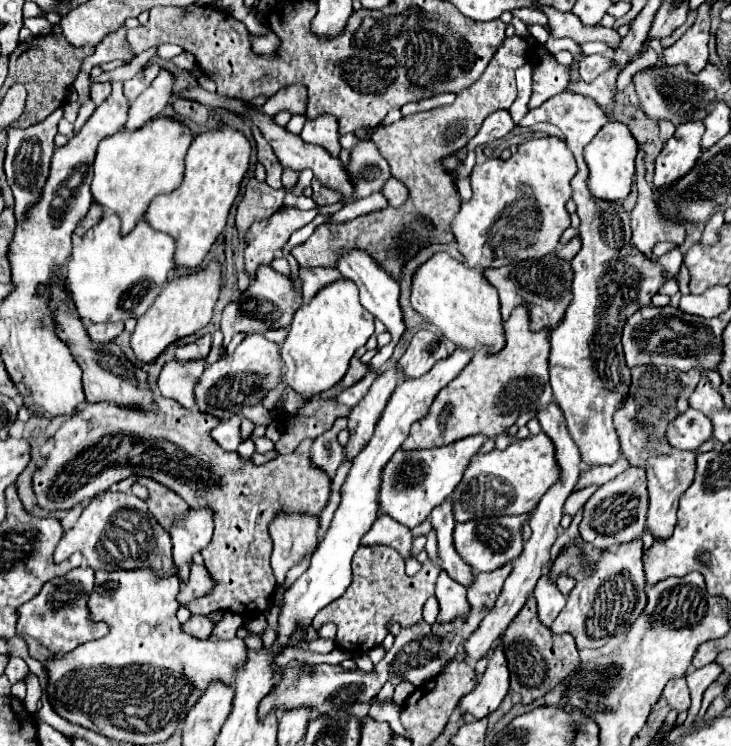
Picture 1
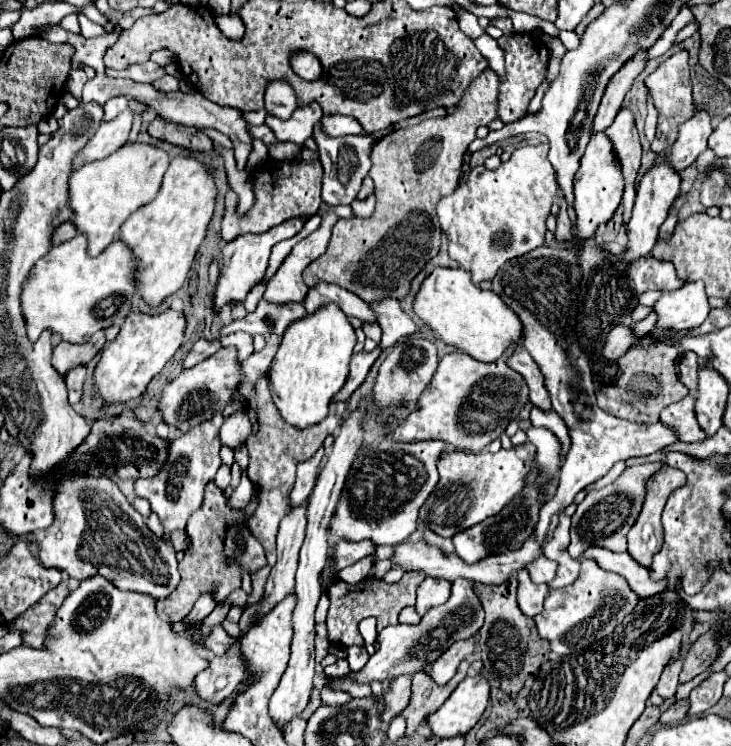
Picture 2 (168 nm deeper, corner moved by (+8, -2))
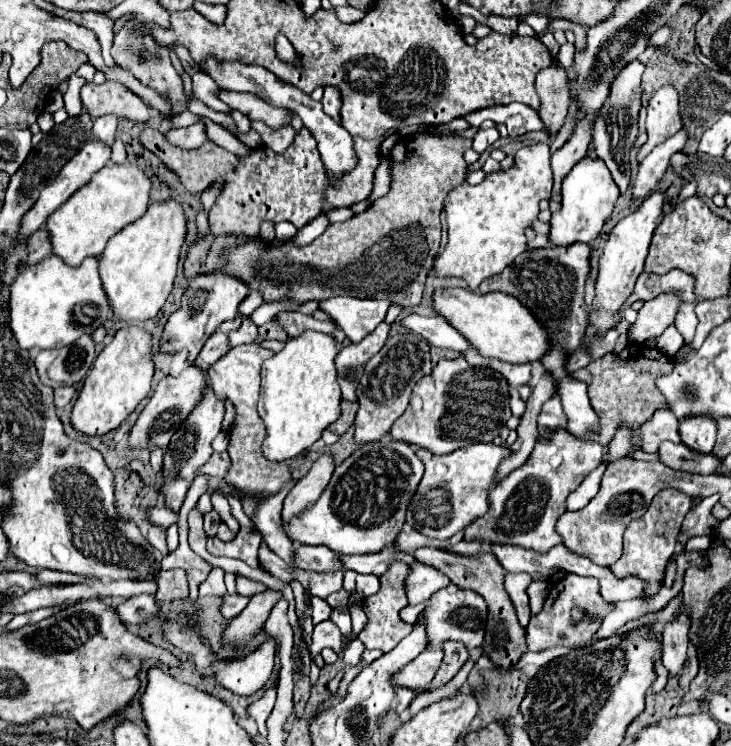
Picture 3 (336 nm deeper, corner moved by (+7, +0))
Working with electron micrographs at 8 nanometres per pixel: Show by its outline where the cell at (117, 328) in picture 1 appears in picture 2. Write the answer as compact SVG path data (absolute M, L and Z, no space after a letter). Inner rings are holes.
M104 332L92 334L92 338L86 344L60 342L52 352L52 366L58 374L66 376L68 370L74 370L76 366L86 366L104 348L104 344Z

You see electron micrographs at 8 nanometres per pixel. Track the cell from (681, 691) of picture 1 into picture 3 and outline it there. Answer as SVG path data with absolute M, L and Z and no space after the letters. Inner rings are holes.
M689 620L685 624L679 622L671 622L665 626L663 630L663 656L661 656L661 664L669 670L671 676L677 676L685 664L687 658L687 638L689 632Z

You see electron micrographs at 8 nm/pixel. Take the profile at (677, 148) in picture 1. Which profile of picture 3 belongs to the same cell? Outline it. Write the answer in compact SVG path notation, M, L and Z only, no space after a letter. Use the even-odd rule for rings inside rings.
M653 192L643 200L639 210L625 216L609 234L603 256L599 258L599 276L597 276L597 294L589 310L589 320L597 328L597 334L603 336L609 328L613 328L621 320L621 306L631 296L637 276L643 272L643 262L649 252L649 244L655 228L663 218L663 202L665 192Z

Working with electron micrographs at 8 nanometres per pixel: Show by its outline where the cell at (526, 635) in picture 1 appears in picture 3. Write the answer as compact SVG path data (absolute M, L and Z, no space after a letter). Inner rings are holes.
M419 548L413 552L419 560L423 560L425 564L435 566L437 570L441 570L453 584L457 584L459 588L469 588L477 594L481 594L489 606L489 614L487 614L487 632L485 632L485 642L483 642L483 652L487 658L491 658L491 662L495 664L495 668L499 672L511 672L513 666L521 660L521 656L527 652L527 630L519 624L517 620L517 612L513 602L509 600L509 594L505 590L505 574L507 570L501 566L501 562L497 560L497 556L493 556L493 552L485 552L477 564L473 564L473 556L457 556L457 554L447 554L441 550L433 550L433 548Z

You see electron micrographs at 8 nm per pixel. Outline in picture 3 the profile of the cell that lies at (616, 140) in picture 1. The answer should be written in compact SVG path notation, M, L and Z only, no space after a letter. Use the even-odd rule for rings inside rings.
M585 156L579 160L569 176L563 180L563 206L551 216L551 246L565 246L573 242L591 242L599 236L605 220L611 216L615 202L619 198L619 188L601 158Z

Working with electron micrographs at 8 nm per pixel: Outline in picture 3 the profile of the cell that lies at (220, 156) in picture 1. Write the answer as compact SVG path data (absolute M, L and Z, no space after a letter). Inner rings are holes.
M167 198L167 200L159 200L149 204L147 212L131 222L129 226L125 226L121 232L117 232L105 252L101 254L101 280L105 282L105 292L109 296L109 302L113 304L113 312L117 320L125 320L125 322L133 322L133 320L147 320L153 318L165 304L167 296L173 290L173 282L175 282L175 274L177 274L177 266L179 266L179 256L181 256L181 248L185 244L187 238L187 216L185 210L181 206L179 200L175 198Z

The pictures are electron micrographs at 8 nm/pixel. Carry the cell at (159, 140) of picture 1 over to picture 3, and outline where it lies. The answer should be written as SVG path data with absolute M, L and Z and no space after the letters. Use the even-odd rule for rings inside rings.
M107 164L49 216L47 230L51 234L53 254L73 266L81 264L87 256L101 256L111 236L145 214L149 194L151 180L145 170L139 170L133 164Z

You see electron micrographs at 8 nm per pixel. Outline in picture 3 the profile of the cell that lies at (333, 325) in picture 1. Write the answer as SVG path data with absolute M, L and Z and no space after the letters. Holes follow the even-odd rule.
M305 330L301 336L287 340L285 348L277 352L271 360L265 360L261 366L261 418L267 426L267 438L263 444L263 452L269 460L289 460L303 450L307 450L313 442L321 438L321 432L339 418L339 402L341 402L341 390L337 382L337 368L335 358L339 354L339 344L331 334L321 334L315 330Z

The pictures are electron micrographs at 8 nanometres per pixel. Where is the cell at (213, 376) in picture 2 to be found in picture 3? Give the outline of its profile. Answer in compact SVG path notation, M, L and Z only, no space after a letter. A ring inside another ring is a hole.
M191 364L189 368L185 368L179 376L167 376L163 378L157 388L155 394L151 396L149 404L145 406L145 410L139 414L135 426L131 428L131 438L129 444L139 448L139 446L161 446L165 448L171 440L171 436L179 430L179 426L185 422L185 418L193 412L193 408L201 402L203 398L203 390L209 384L209 372L197 364Z

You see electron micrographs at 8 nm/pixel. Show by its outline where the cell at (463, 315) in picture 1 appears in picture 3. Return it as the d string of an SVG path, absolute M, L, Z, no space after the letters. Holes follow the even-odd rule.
M439 288L433 294L433 310L453 324L453 328L457 328L457 332L487 358L523 364L539 360L549 348L545 328L541 328L535 316L517 298L503 292L479 294L467 288Z

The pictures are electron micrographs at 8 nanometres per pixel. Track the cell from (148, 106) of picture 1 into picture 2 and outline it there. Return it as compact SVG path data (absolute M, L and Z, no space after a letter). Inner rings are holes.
M126 108L116 120L104 122L96 130L96 134L88 140L88 146L84 146L84 150L76 156L72 170L78 170L80 166L84 166L88 162L102 160L102 158L110 156L112 152L116 152L120 146L124 146L128 140L132 122L134 122L134 114L130 108Z

